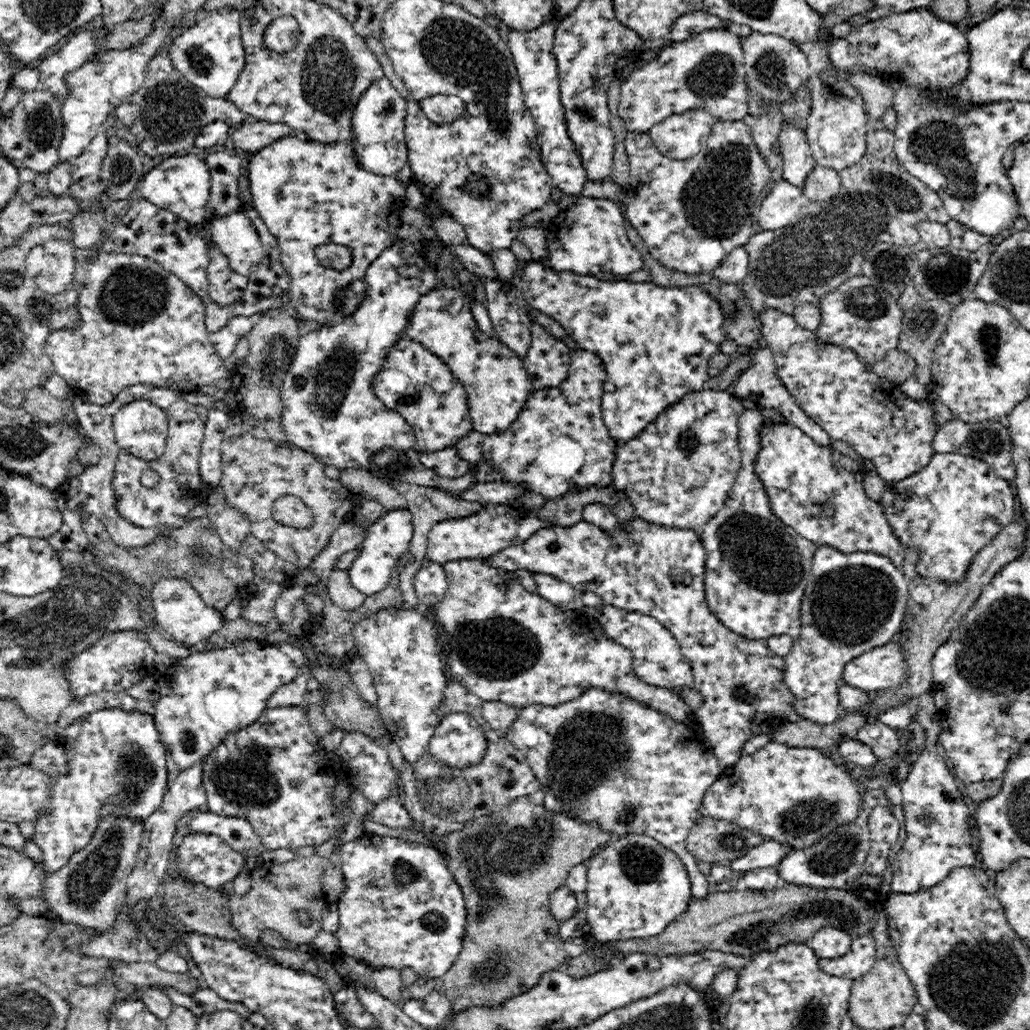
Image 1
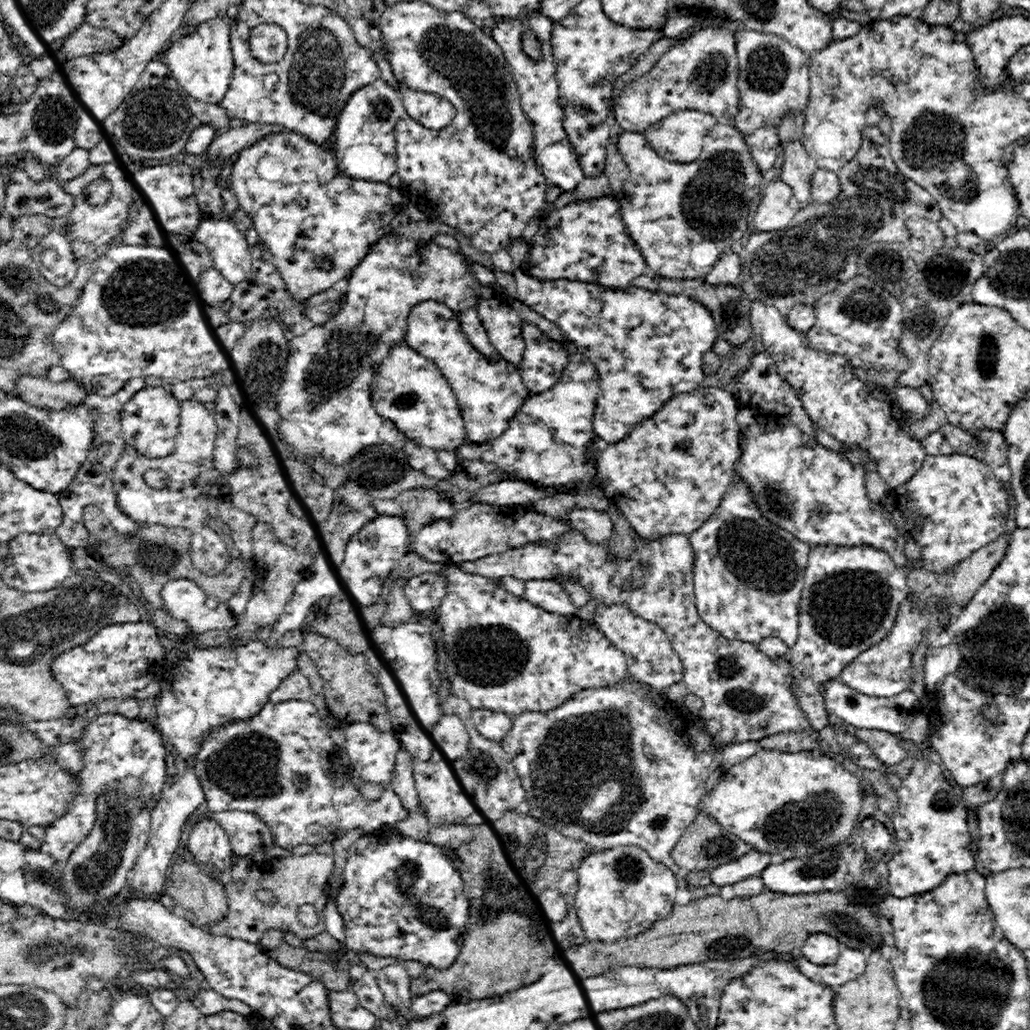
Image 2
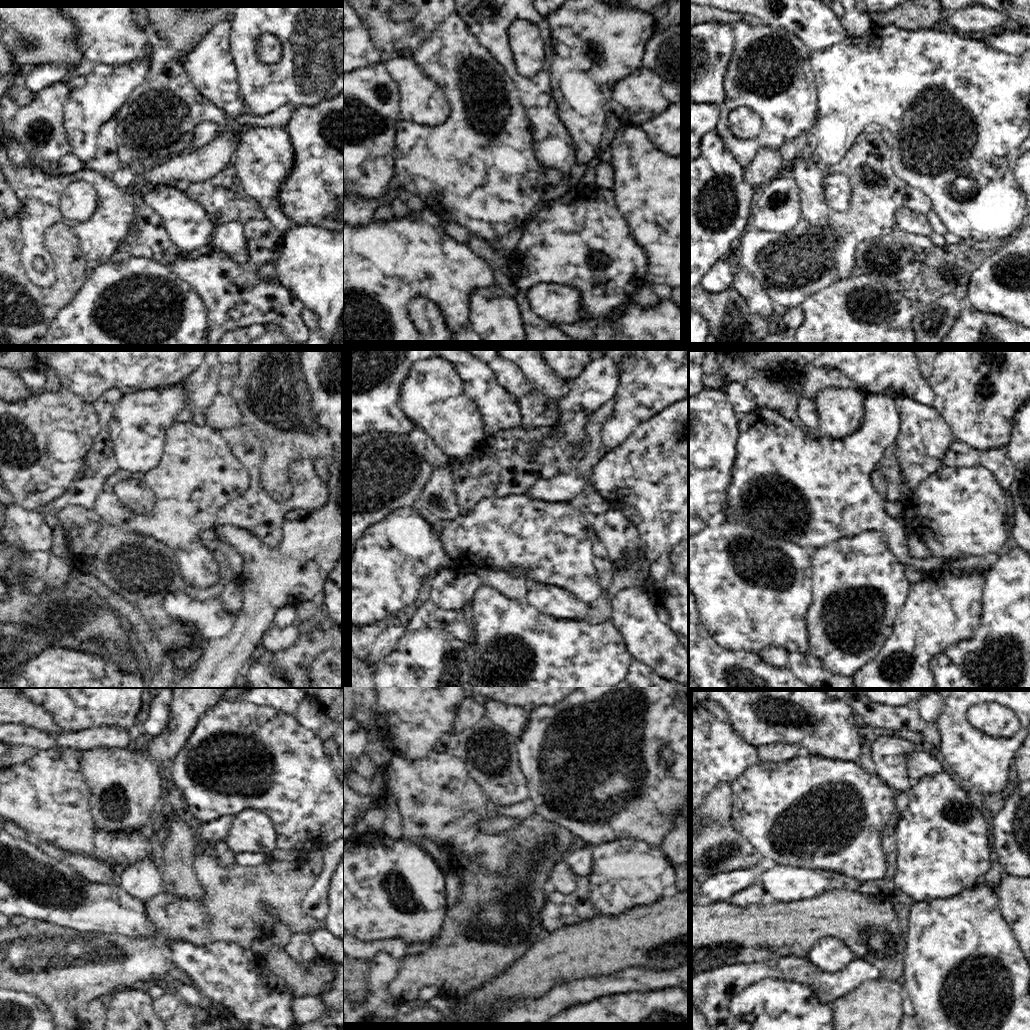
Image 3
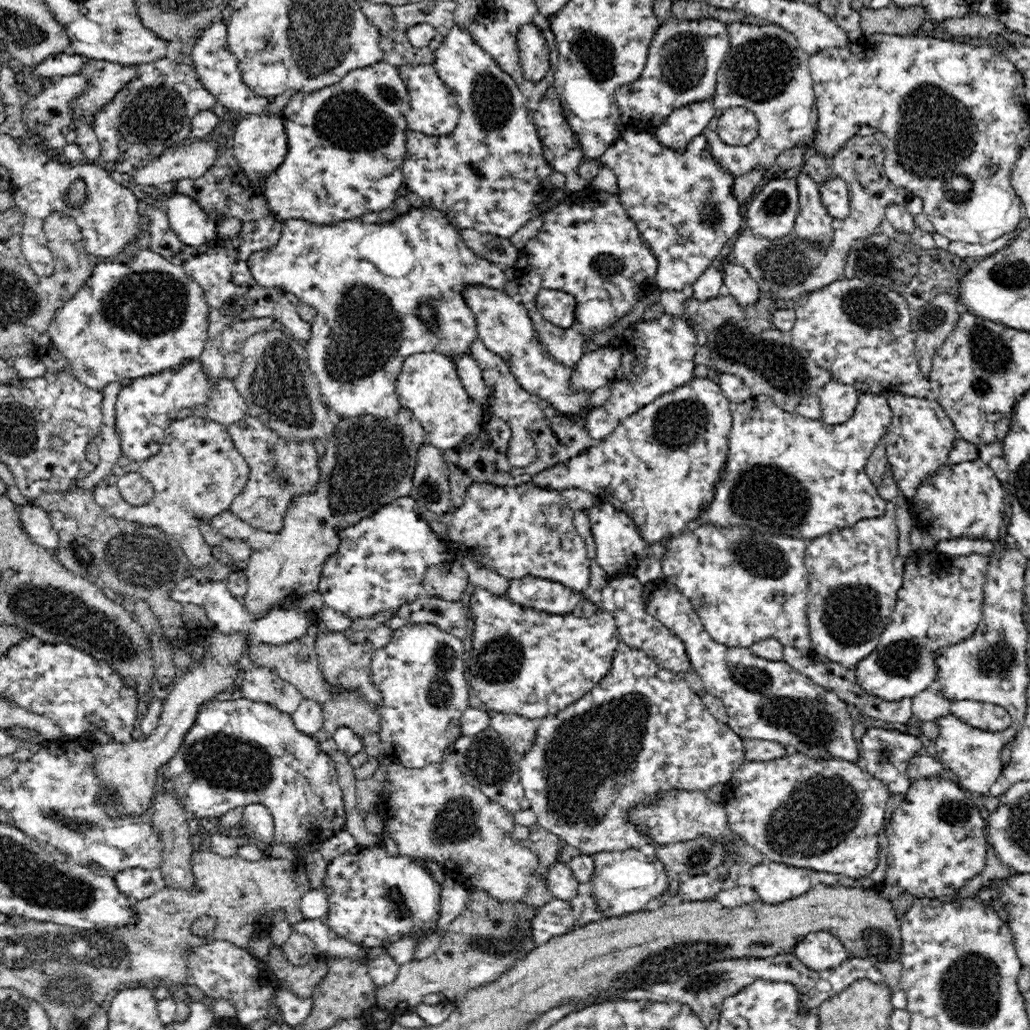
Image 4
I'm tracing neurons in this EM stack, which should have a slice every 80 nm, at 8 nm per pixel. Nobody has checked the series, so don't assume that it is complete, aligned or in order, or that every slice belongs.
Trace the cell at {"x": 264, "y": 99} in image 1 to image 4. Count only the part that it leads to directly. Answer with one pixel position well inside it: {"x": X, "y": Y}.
{"x": 305, "y": 32}

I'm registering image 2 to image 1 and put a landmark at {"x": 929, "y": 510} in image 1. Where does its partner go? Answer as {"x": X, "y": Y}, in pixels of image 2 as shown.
{"x": 927, "y": 511}

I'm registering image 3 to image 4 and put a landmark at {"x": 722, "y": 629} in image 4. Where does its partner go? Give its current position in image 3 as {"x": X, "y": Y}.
{"x": 725, "y": 637}

